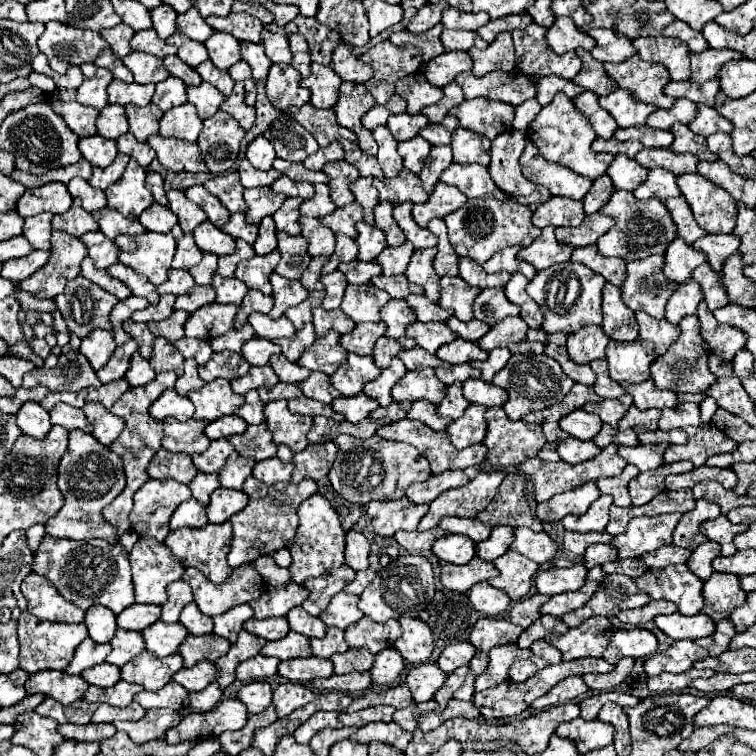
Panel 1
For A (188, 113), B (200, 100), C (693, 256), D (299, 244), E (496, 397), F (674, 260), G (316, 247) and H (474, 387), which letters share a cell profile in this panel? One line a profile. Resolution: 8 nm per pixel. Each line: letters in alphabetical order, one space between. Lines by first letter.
A
B
C F
D
E H
G

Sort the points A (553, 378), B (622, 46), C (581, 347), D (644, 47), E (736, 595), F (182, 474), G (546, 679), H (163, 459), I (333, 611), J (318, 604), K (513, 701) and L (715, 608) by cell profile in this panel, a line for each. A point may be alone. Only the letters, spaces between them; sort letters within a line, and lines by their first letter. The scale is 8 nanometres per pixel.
A
B
C
D
E L
F H
G K
I
J

